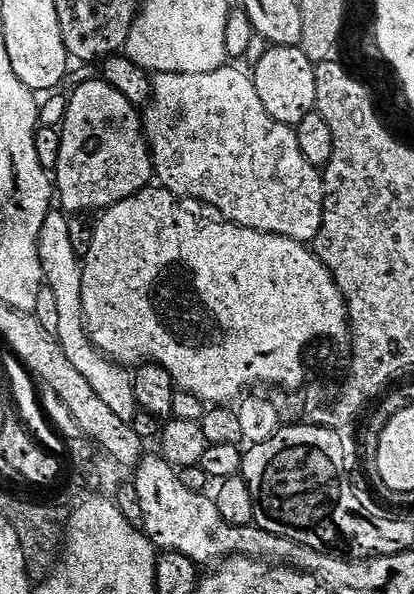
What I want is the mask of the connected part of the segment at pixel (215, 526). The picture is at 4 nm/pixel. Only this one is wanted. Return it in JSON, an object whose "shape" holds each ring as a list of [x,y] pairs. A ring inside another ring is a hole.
{"shape":[[[161,457],[147,465],[138,465],[134,473],[134,491],[140,509],[141,528],[153,544],[162,551],[176,552],[190,558],[197,565],[211,564],[232,554],[248,556],[274,556],[281,559],[295,549],[295,544],[268,531],[260,530],[255,524],[234,525],[228,523],[211,496],[206,495],[201,503],[177,481],[176,471]]]}

